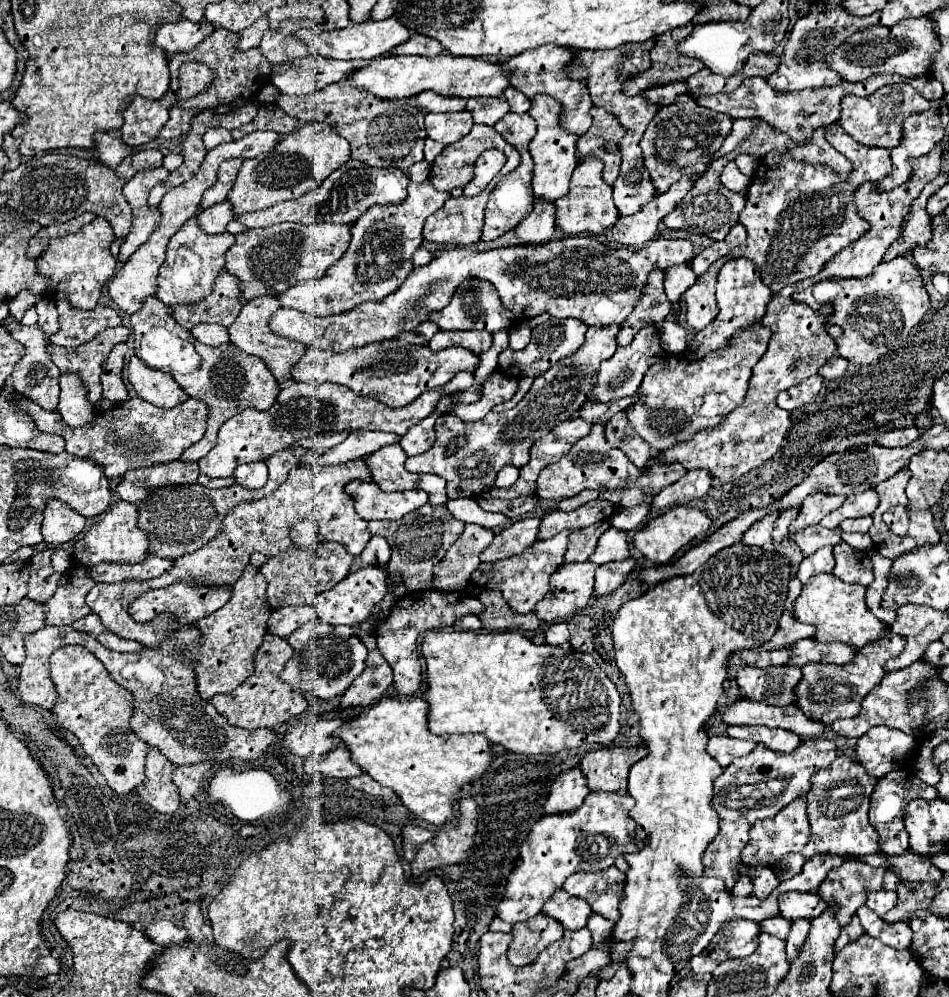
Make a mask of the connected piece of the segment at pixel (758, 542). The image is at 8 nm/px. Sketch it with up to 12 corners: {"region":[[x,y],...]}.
{"region":[[779,510],[767,512],[745,534],[743,544],[763,546],[771,540]]}

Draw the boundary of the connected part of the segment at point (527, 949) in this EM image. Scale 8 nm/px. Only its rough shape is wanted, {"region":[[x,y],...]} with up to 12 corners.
{"region":[[537,914],[513,924],[507,960],[513,966],[535,958],[563,936],[555,918]]}

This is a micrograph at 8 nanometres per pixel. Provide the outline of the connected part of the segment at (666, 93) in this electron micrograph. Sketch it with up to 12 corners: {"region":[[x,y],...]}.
{"region":[[685,82],[657,84],[643,90],[649,104],[669,106],[689,94]]}

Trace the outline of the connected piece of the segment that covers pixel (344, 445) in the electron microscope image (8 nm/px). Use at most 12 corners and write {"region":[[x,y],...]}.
{"region":[[351,432],[339,446],[307,450],[301,466],[327,468],[365,458],[395,434]]}

